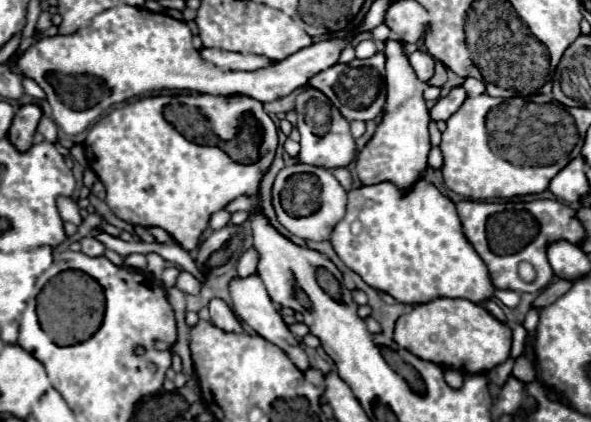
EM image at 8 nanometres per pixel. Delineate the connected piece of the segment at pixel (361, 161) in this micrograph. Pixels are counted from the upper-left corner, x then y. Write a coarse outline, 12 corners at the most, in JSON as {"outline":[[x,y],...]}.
{"outline":[[385,41],[385,113],[357,157],[363,185],[405,191],[431,149],[425,83]]}

